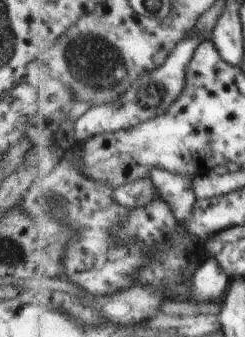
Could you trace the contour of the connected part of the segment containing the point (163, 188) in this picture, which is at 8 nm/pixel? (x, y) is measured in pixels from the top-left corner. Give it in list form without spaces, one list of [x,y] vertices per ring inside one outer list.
[[[154,169],[150,178],[153,180],[159,198],[167,201],[179,221],[186,223],[194,216],[196,194],[192,191],[193,175],[175,174],[163,169]]]

